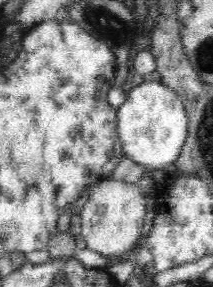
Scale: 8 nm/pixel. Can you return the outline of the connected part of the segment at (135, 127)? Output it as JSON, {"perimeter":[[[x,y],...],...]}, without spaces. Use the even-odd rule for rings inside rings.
{"perimeter":[[[158,77],[146,78],[131,88],[118,109],[117,124],[123,154],[148,170],[161,170],[175,163],[186,145],[189,123],[182,99]]]}

